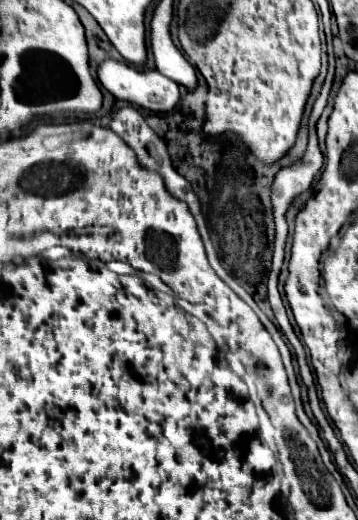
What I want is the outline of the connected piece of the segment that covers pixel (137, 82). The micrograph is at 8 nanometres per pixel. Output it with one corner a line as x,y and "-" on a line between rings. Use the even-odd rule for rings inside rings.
106,59
98,67
98,79
118,101
128,101
128,103
134,103
138,107
150,109
154,113
172,111
180,101
180,89
172,79
166,79
158,71
140,71
140,69
132,67
132,65
118,63
114,59

